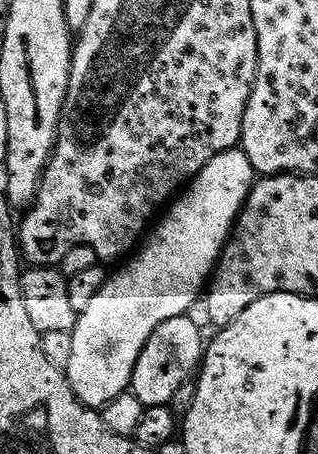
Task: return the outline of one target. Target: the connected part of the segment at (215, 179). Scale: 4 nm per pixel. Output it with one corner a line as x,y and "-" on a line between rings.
232,149
217,153
217,157
210,159
178,192
177,198
166,208
167,216
154,224
155,232
153,227
142,246
126,260
128,263
120,269
119,275
112,279
110,276
91,298
87,308
78,312
75,328
70,331
73,349
69,352
66,373
73,393
77,393
77,397
86,407
101,409
106,403
113,401
117,393
128,390
135,362
149,333
169,317
186,315
192,301
200,298
252,182
251,162
249,157
245,157
243,150

